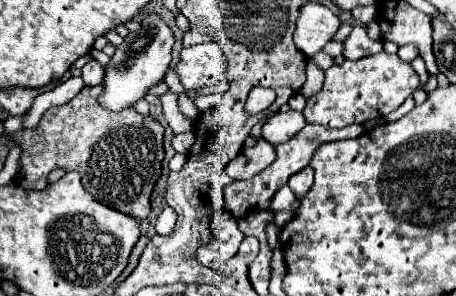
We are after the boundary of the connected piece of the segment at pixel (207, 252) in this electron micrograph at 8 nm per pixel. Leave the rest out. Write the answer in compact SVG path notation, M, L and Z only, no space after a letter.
M215 211L211 231L213 239L197 251L197 259L205 267L223 269L223 261L237 253L237 247L245 235L239 231L235 217L225 211Z

